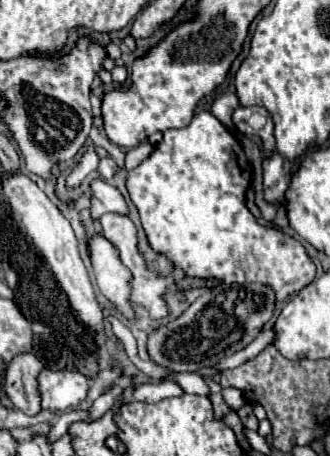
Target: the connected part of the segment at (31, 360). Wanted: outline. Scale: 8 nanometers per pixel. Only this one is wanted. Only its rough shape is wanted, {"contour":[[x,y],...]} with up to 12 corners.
{"contour":[[19,354],[7,370],[5,392],[27,416],[41,412],[37,376],[43,364]]}

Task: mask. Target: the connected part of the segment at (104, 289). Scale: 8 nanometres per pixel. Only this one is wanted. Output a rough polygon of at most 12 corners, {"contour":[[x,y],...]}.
{"contour":[[93,234],[87,250],[101,294],[127,320],[133,276],[117,248]]}

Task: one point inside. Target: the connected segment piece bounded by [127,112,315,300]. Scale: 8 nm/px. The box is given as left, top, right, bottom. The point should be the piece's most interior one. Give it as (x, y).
(190, 192)

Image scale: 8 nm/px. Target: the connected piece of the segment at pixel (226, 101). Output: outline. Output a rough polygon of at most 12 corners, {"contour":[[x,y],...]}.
{"contour":[[227,92],[213,102],[211,112],[227,128],[239,106],[237,94]]}

